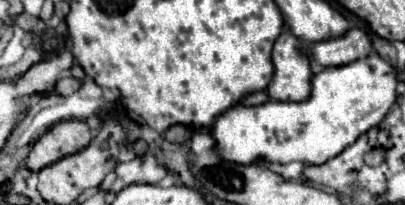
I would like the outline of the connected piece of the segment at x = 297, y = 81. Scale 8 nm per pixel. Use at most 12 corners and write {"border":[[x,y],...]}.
{"border":[[284,30],[272,48],[272,100],[306,100],[310,60]]}

